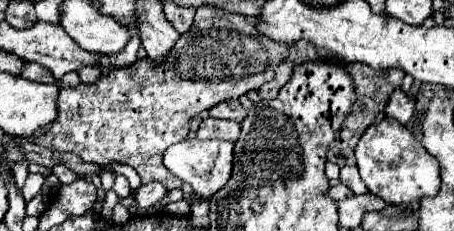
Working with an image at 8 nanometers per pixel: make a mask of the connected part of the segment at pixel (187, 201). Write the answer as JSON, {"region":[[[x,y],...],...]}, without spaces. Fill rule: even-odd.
{"region":[[[182,185],[182,193],[184,193],[184,197],[182,197],[180,201],[166,205],[166,209],[168,209],[172,215],[188,215],[188,213],[190,213],[190,205],[192,205],[192,197],[194,197],[192,187]]]}

